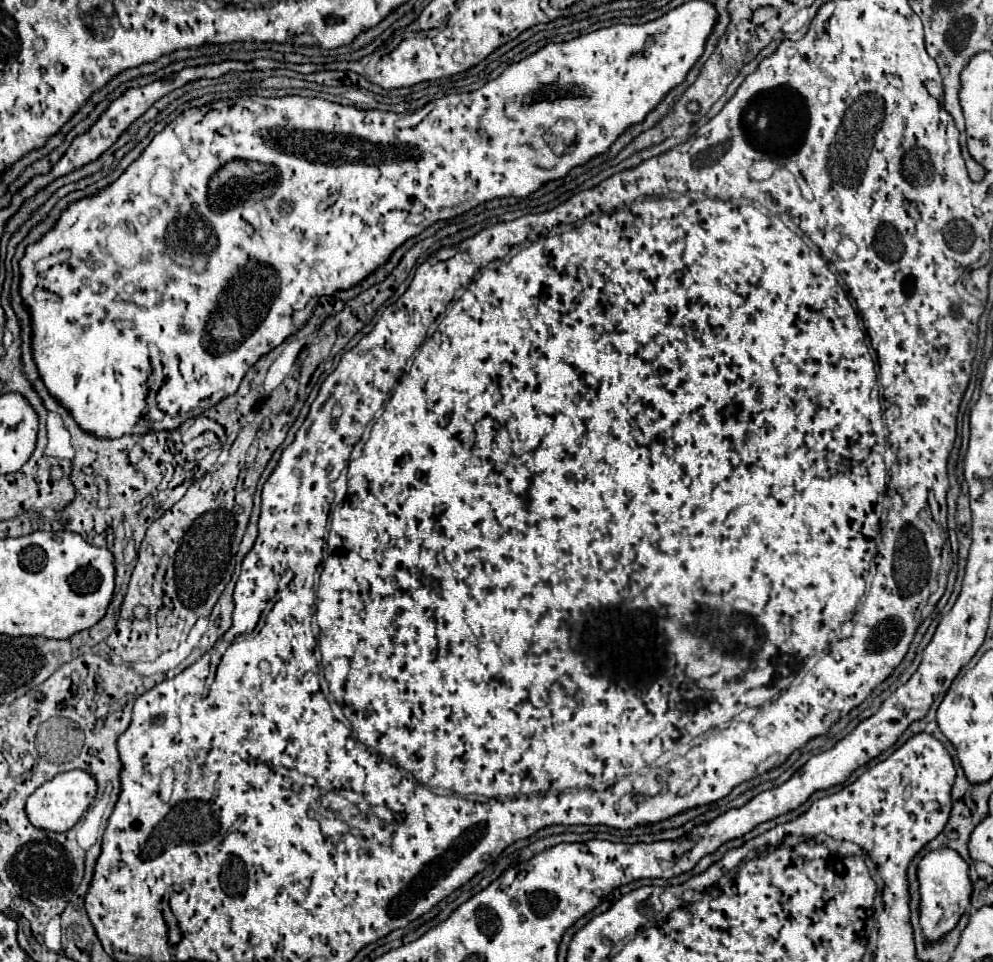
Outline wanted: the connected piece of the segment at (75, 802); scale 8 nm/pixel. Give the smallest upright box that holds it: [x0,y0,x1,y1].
[27,770,97,832]

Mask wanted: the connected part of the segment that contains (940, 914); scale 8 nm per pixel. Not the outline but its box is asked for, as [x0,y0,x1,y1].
[917,848,971,940]

